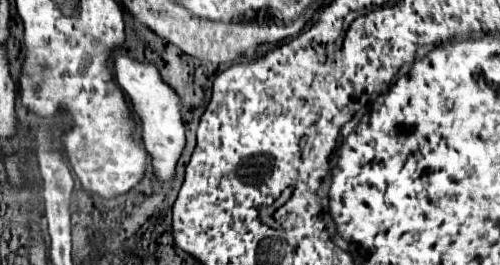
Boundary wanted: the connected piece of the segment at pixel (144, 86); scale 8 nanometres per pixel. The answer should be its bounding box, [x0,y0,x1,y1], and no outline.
[116,55,184,183]

